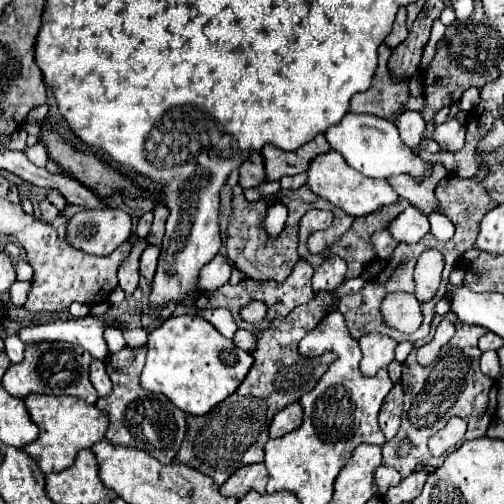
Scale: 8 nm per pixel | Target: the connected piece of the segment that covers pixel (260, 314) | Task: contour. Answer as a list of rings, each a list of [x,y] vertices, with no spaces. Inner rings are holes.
[[[252,301],[249,305],[240,310],[240,316],[250,323],[256,323],[260,319],[264,319],[267,311],[267,306],[260,301]]]

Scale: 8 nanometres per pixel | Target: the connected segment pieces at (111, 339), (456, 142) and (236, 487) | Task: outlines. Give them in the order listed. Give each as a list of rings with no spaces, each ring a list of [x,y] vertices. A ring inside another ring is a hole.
[[[114,329],[114,331],[106,331],[106,343],[108,343],[108,351],[110,353],[116,353],[116,351],[120,351],[126,343],[124,343],[124,337],[122,337],[122,331],[118,331],[118,329]]]
[[[450,119],[436,126],[430,139],[435,140],[441,148],[448,153],[456,153],[465,144],[466,125],[458,123],[456,119]]]
[[[256,463],[256,465],[246,465],[242,469],[238,469],[222,487],[220,493],[226,497],[236,497],[242,499],[248,491],[258,491],[258,493],[266,493],[266,483],[268,483],[268,473],[264,463]]]

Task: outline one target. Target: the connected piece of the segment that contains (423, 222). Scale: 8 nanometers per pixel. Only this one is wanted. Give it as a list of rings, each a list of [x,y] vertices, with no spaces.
[[[408,207],[388,225],[388,231],[400,243],[418,243],[430,231],[430,223],[416,207]]]

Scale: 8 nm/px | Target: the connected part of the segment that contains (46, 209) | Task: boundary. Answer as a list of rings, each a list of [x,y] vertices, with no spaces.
[[[40,201],[40,215],[42,215],[42,219],[44,221],[48,221],[48,223],[52,223],[56,217],[58,217],[58,209],[50,203],[50,201]]]

